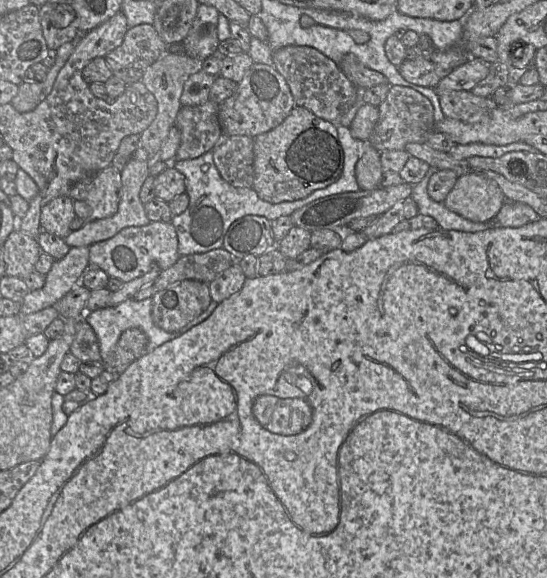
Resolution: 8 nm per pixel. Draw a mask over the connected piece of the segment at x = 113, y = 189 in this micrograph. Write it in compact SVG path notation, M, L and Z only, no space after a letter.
M108 166L91 179L91 188L85 202L90 208L87 221L94 221L113 216L121 199L121 172Z

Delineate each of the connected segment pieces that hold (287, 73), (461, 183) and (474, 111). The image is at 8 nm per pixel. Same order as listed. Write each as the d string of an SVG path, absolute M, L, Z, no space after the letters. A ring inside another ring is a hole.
M285 46L273 52L273 67L283 76L288 84L295 105L310 110L316 116L331 122L335 126L340 125L339 119L346 114L356 103L358 97L362 97L362 91L351 82L339 66L319 50L310 46Z
M480 171L458 178L443 204L451 211L473 222L492 219L506 198L499 186Z
M453 90L439 95L445 117L468 123L476 123L497 105L490 97L479 97L471 91Z

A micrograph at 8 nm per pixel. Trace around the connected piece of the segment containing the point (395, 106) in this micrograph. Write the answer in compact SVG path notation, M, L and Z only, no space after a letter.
M391 85L386 99L377 106L379 118L368 141L379 152L405 150L409 143L426 143L435 128L431 101L412 88Z

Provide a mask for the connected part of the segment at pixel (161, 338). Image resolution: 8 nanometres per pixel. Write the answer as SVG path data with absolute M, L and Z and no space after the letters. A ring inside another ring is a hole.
M147 298L140 301L127 300L114 307L104 307L97 309L93 312L86 312L84 314L84 319L91 325L97 335L101 353L101 361L103 364L105 364L107 356L111 355L112 352L115 350L118 340L125 330L131 328L139 328L147 335L148 344L147 348L145 349L146 354L153 351L155 348L161 346L162 344L181 336L182 334L190 330L192 327L206 320L213 313L218 304L219 303L212 300L210 305L204 312L202 312L198 317L193 319L186 326L175 332L164 331L154 324L151 316L152 298Z

